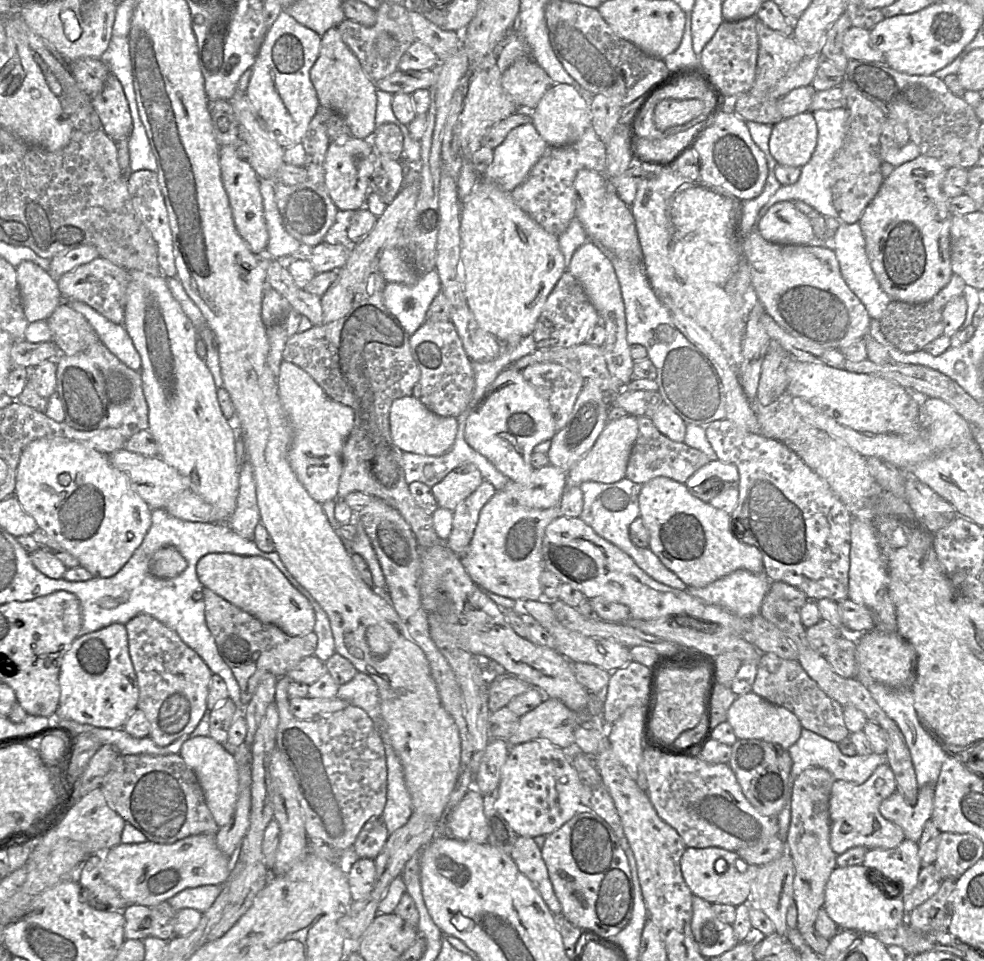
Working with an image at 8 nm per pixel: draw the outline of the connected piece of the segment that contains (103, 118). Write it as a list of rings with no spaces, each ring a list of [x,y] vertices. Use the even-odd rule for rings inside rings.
[[[113,73],[107,76],[101,92],[91,97],[91,103],[100,118],[102,130],[112,140],[129,137],[132,117],[123,87]]]

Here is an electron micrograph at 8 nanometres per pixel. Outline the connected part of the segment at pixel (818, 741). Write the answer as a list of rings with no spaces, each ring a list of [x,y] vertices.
[[[802,728],[799,739],[788,748],[792,759],[792,768],[790,771],[790,785],[797,776],[807,768],[820,767],[828,770],[835,780],[845,780],[855,784],[864,783],[881,764],[887,763],[885,754],[871,753],[869,755],[847,756],[841,752],[838,744],[830,741],[810,730]]]

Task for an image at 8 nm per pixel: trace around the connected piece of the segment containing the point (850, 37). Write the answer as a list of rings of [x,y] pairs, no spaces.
[[[851,26],[844,34],[842,50],[849,60],[884,62],[884,55],[871,43],[868,29]]]

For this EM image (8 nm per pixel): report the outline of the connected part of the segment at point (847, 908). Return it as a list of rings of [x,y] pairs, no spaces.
[[[864,865],[836,867],[826,884],[824,908],[840,930],[876,935],[907,921],[904,897],[897,898],[889,888],[872,876],[872,870]]]

